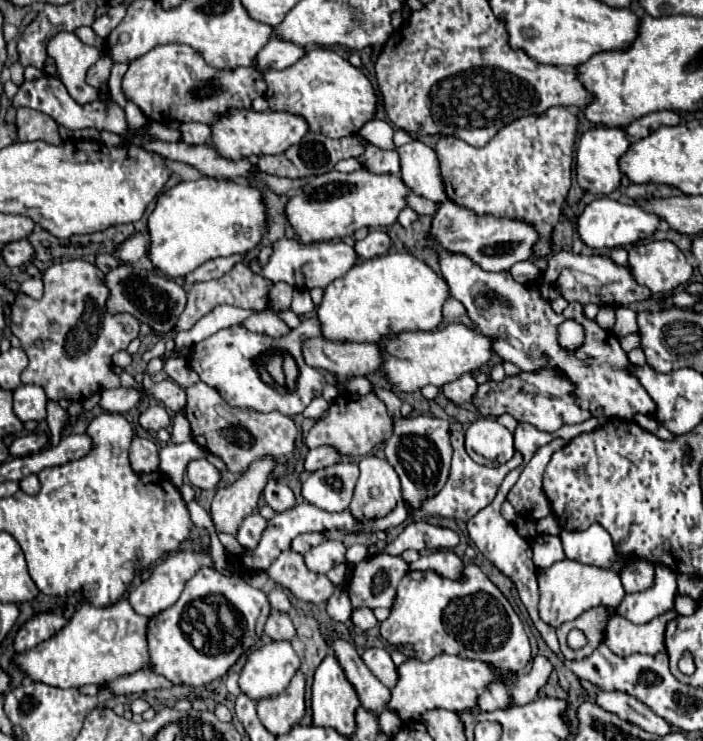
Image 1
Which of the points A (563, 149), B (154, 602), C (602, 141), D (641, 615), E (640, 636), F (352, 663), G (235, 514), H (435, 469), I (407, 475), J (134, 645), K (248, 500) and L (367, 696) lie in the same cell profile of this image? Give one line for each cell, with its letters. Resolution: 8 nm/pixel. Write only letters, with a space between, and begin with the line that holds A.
A
B
C
D
E
F L
G K
H I
J

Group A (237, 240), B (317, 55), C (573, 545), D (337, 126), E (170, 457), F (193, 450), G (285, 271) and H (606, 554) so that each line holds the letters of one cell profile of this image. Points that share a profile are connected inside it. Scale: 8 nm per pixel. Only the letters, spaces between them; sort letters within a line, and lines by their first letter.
A
B D
C H
E F
G

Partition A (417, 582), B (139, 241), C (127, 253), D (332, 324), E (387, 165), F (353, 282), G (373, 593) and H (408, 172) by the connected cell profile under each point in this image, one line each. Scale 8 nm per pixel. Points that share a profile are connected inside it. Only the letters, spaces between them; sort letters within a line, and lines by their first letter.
A
B C
D F
E
G
H

